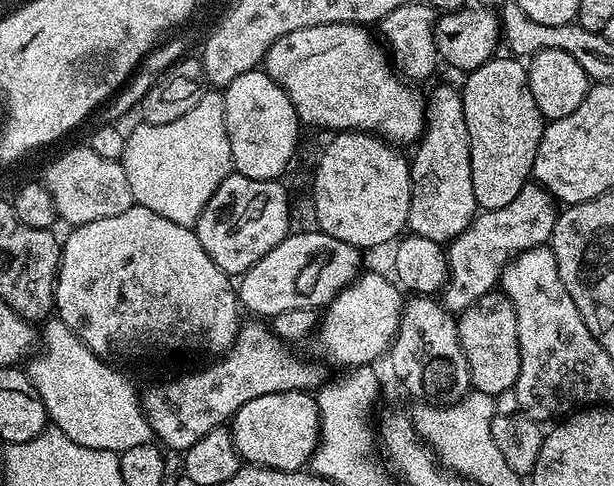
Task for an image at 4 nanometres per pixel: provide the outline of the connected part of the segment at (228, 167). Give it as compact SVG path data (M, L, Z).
M214 89L207 90L200 101L196 101L196 105L184 113L184 117L168 125L138 125L134 132L131 130L127 134L126 148L120 162L128 177L128 189L132 189L132 197L137 206L152 209L152 213L160 213L160 217L168 217L168 221L176 221L176 225L193 228L204 205L208 205L212 193L216 193L216 189L220 189L222 182L232 174L234 166L221 94Z

